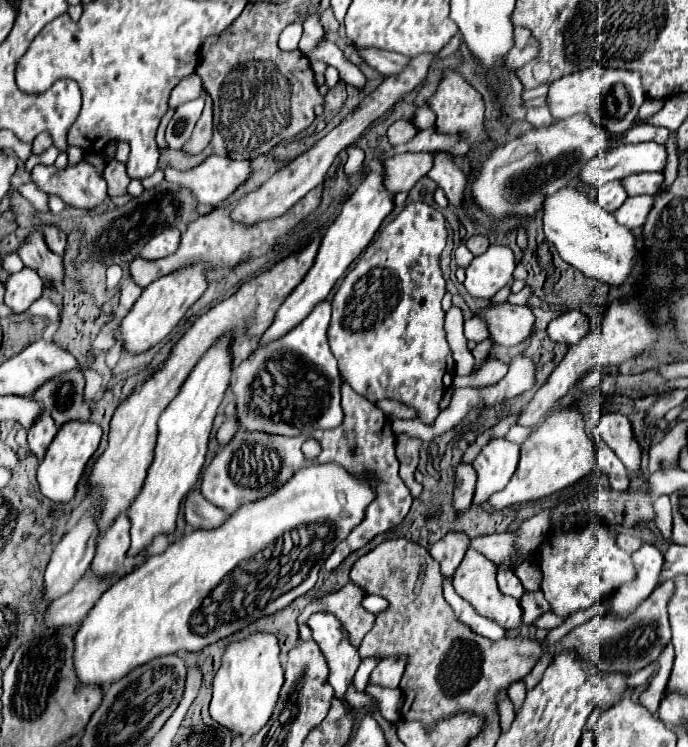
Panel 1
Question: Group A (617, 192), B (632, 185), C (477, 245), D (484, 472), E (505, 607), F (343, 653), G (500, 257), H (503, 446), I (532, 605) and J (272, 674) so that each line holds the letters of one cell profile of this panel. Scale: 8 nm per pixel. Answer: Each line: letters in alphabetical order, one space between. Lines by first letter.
A
B
C
D H
E
F
G
I
J

